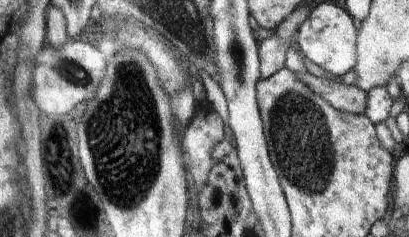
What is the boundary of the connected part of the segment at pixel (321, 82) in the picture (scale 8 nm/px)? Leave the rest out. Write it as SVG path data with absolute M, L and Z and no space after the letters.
M307 71L295 73L301 83L305 83L315 95L332 105L335 109L355 115L365 114L367 95L353 85L339 83L336 78L317 77Z

